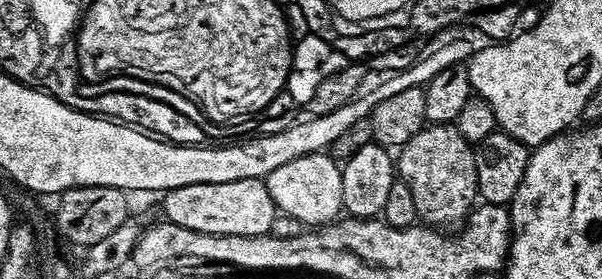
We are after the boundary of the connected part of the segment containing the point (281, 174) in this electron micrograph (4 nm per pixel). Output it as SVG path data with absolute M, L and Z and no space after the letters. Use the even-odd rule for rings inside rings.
M326 153L293 160L285 168L277 168L265 179L267 191L280 215L288 214L295 222L304 222L307 228L322 228L340 217L343 197L340 188L343 172L340 163Z

